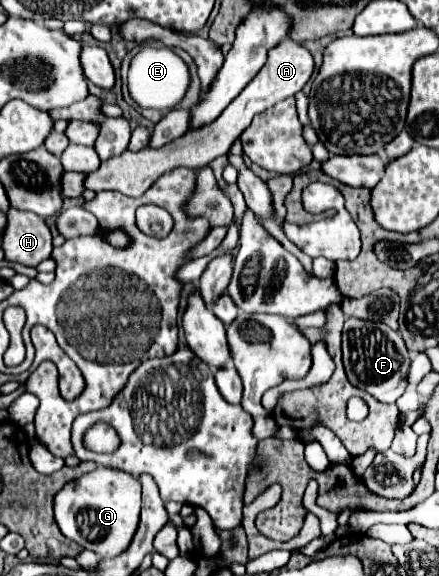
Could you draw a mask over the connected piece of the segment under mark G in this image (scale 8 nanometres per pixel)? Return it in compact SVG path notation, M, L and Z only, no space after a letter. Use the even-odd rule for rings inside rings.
M97 467L71 481L71 485L73 489L67 489L65 485L55 495L55 521L61 533L71 541L77 541L83 549L95 551L99 557L115 557L117 553L123 553L139 523L141 483L125 471Z

